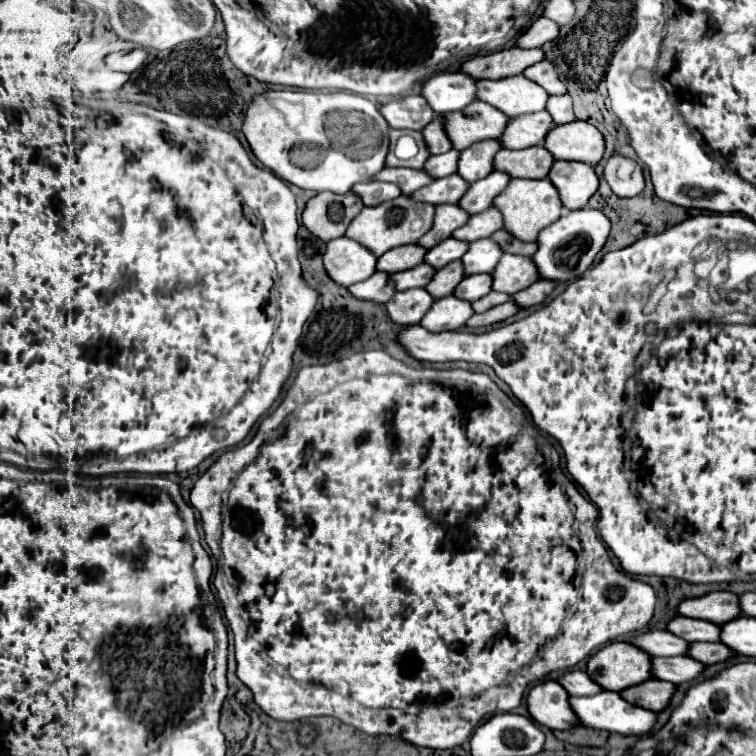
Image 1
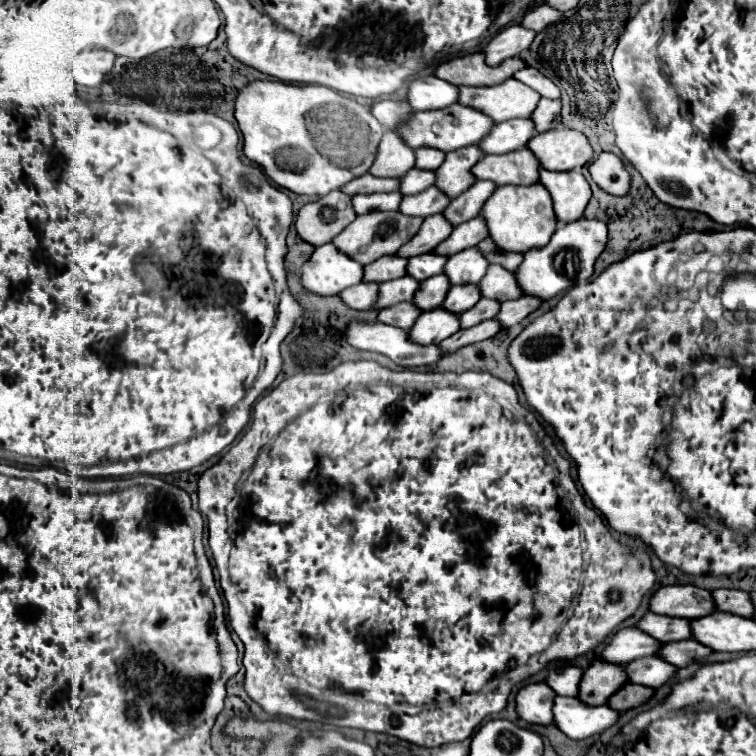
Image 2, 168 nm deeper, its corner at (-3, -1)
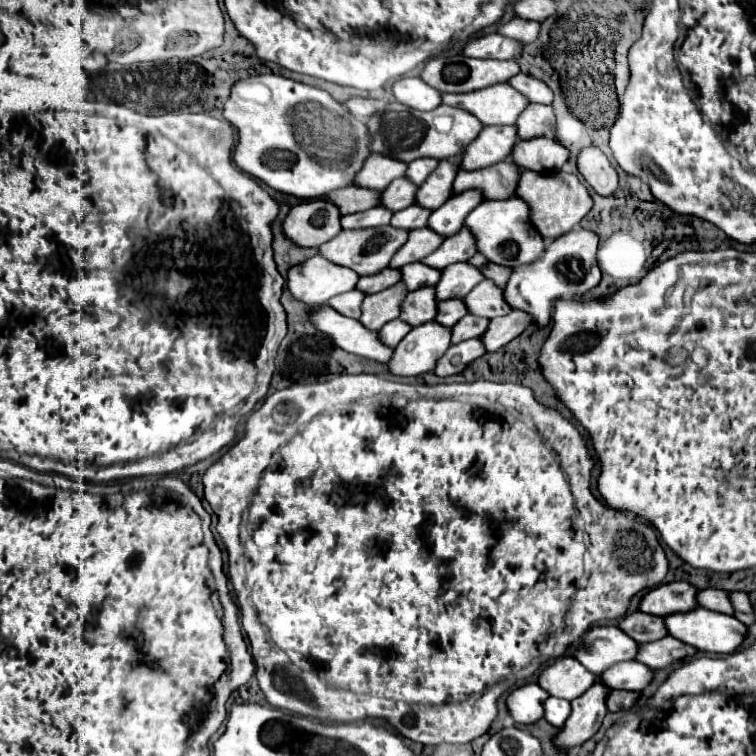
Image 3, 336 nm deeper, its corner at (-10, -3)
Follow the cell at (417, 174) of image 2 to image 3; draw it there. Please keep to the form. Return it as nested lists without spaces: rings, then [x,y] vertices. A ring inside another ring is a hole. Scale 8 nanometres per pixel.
[[[399,178],[383,190],[383,196],[379,198],[379,206],[385,206],[387,210],[391,208],[393,212],[407,208],[413,204],[415,190],[417,190],[417,186],[413,186],[407,178]]]

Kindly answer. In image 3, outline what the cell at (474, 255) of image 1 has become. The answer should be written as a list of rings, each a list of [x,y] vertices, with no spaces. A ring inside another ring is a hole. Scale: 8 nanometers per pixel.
[[[467,262],[447,266],[447,270],[441,272],[441,280],[435,284],[435,300],[441,302],[449,298],[465,298],[481,280],[483,274]]]

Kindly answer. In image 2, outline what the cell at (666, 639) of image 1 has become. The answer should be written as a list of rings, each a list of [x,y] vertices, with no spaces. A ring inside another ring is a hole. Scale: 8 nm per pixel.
[[[622,628],[612,636],[610,644],[602,652],[602,658],[616,664],[628,664],[630,660],[636,660],[636,658],[658,656],[662,646],[664,642],[652,638],[640,628]]]

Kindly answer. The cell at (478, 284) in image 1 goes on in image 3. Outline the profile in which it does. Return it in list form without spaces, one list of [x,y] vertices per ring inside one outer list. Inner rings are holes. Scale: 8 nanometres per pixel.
[[[451,298],[447,302],[439,302],[437,304],[437,314],[435,314],[435,322],[441,324],[441,326],[455,326],[455,322],[459,322],[459,318],[463,318],[467,314],[465,306],[463,306],[463,300],[459,298]]]

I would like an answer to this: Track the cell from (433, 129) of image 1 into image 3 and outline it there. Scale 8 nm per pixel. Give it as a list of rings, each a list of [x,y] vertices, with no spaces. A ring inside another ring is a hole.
[[[417,158],[407,164],[405,178],[409,182],[413,182],[415,186],[421,186],[423,178],[427,178],[427,174],[431,174],[431,170],[435,170],[437,164],[439,164],[439,160],[435,160],[435,158]]]

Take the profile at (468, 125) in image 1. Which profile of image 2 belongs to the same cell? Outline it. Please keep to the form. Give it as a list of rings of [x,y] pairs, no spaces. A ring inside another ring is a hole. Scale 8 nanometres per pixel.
[[[452,104],[444,110],[430,110],[430,112],[416,112],[410,120],[410,124],[404,124],[400,128],[396,128],[396,132],[404,138],[404,142],[410,148],[420,148],[420,146],[430,146],[430,148],[438,148],[444,152],[454,152],[460,150],[464,146],[470,144],[478,144],[484,140],[484,136],[490,134],[494,122],[492,118],[488,118],[484,112],[478,112],[470,106],[462,106],[462,104]]]

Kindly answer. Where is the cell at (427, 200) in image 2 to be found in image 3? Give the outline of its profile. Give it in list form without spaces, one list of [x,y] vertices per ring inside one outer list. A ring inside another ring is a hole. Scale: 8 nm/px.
[[[409,206],[405,210],[399,210],[393,214],[391,218],[391,226],[393,228],[401,228],[401,230],[415,230],[415,228],[425,228],[427,226],[427,218],[429,218],[429,210],[423,210],[421,206]]]

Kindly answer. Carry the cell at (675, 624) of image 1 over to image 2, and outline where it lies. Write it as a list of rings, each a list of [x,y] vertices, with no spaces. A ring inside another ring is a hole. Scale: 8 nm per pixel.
[[[648,612],[638,622],[638,628],[644,630],[644,632],[650,632],[660,642],[678,642],[678,640],[692,638],[690,620],[660,616],[660,614],[654,614],[654,612]]]

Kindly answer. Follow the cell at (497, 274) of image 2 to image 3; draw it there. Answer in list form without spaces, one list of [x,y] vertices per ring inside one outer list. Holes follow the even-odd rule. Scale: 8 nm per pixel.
[[[483,280],[463,298],[467,312],[481,318],[497,318],[511,312],[507,302],[503,302],[503,290],[497,288],[491,280]]]

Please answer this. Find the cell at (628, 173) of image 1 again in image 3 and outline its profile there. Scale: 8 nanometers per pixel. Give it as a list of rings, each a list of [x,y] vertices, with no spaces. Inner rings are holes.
[[[583,148],[577,154],[577,170],[583,174],[587,184],[601,196],[611,196],[617,190],[617,172],[607,160],[607,156],[595,148]]]

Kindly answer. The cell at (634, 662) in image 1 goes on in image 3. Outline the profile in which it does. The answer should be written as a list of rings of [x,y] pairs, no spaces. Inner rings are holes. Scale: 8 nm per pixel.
[[[595,682],[583,696],[571,702],[571,714],[565,720],[563,728],[553,738],[553,744],[559,750],[573,750],[587,742],[601,726],[603,716],[607,714],[607,706],[603,702],[607,698],[607,688]]]

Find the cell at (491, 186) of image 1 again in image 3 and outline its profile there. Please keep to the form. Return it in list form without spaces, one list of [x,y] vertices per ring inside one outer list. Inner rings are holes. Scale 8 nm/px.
[[[467,190],[463,194],[451,196],[441,208],[433,210],[429,216],[427,226],[437,232],[439,236],[451,236],[455,232],[461,230],[463,226],[463,218],[481,202],[483,198],[479,198],[477,190]]]

